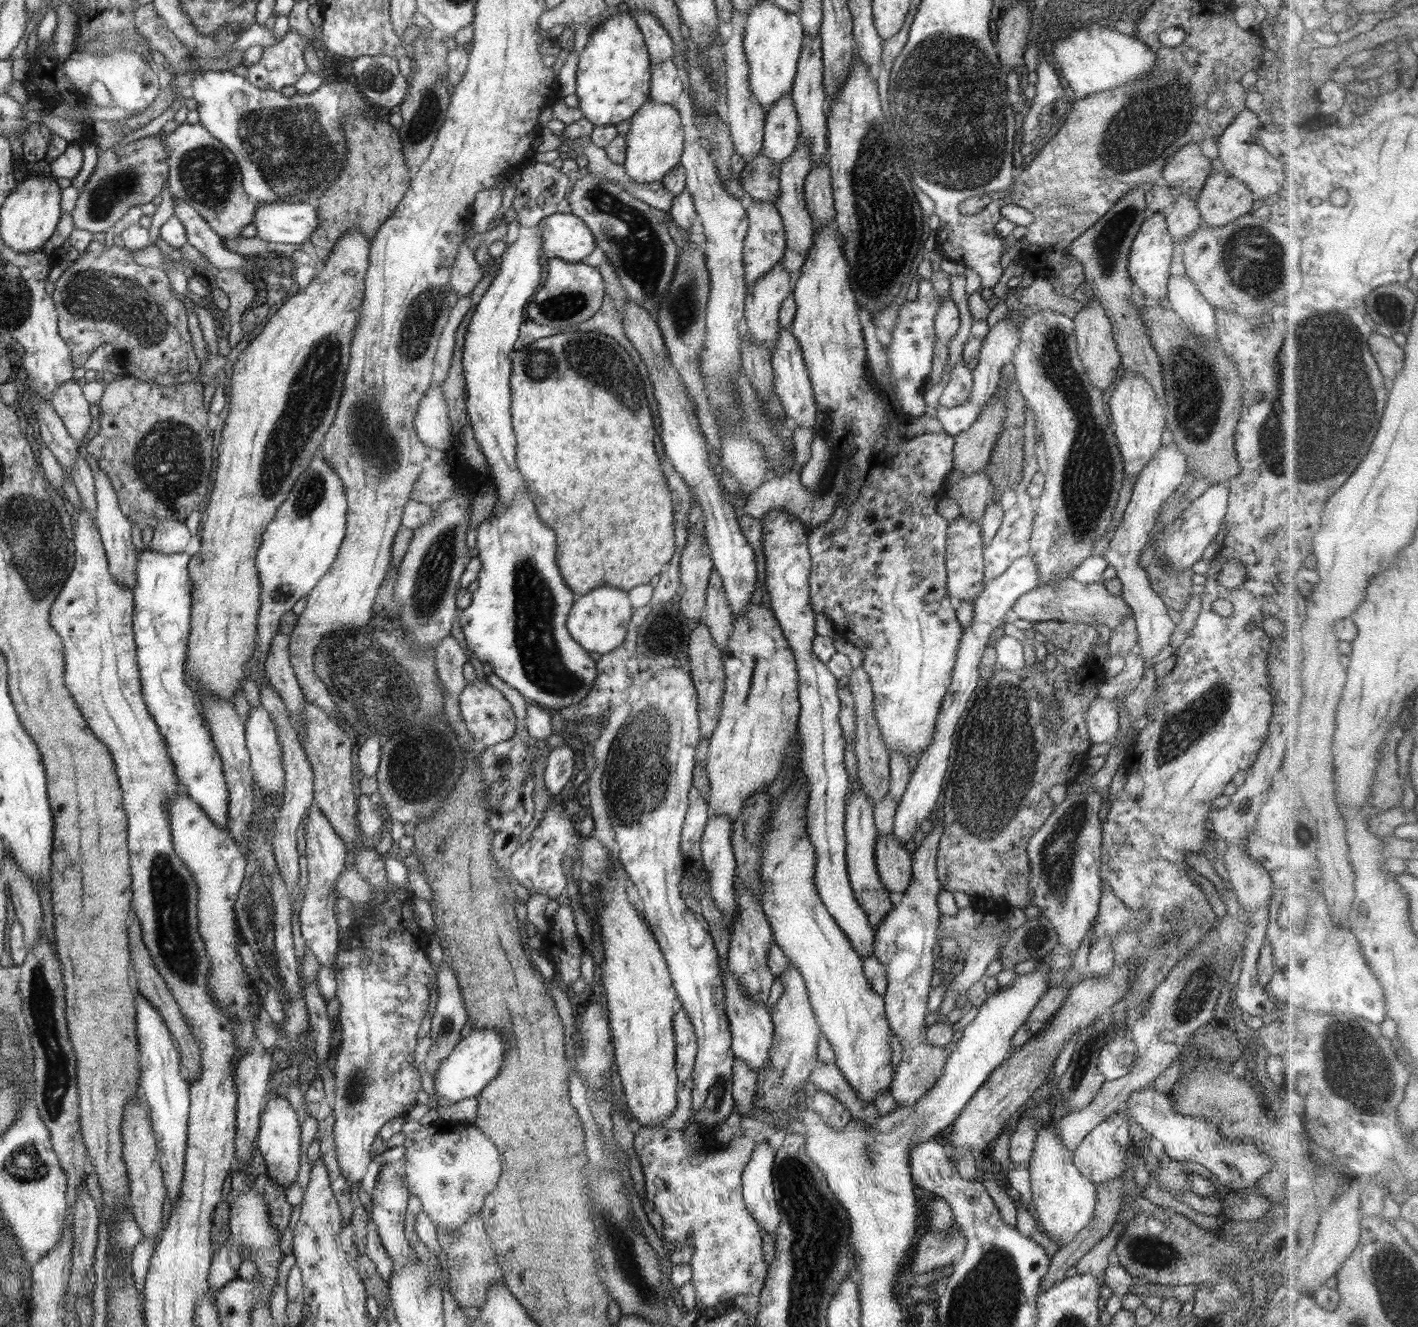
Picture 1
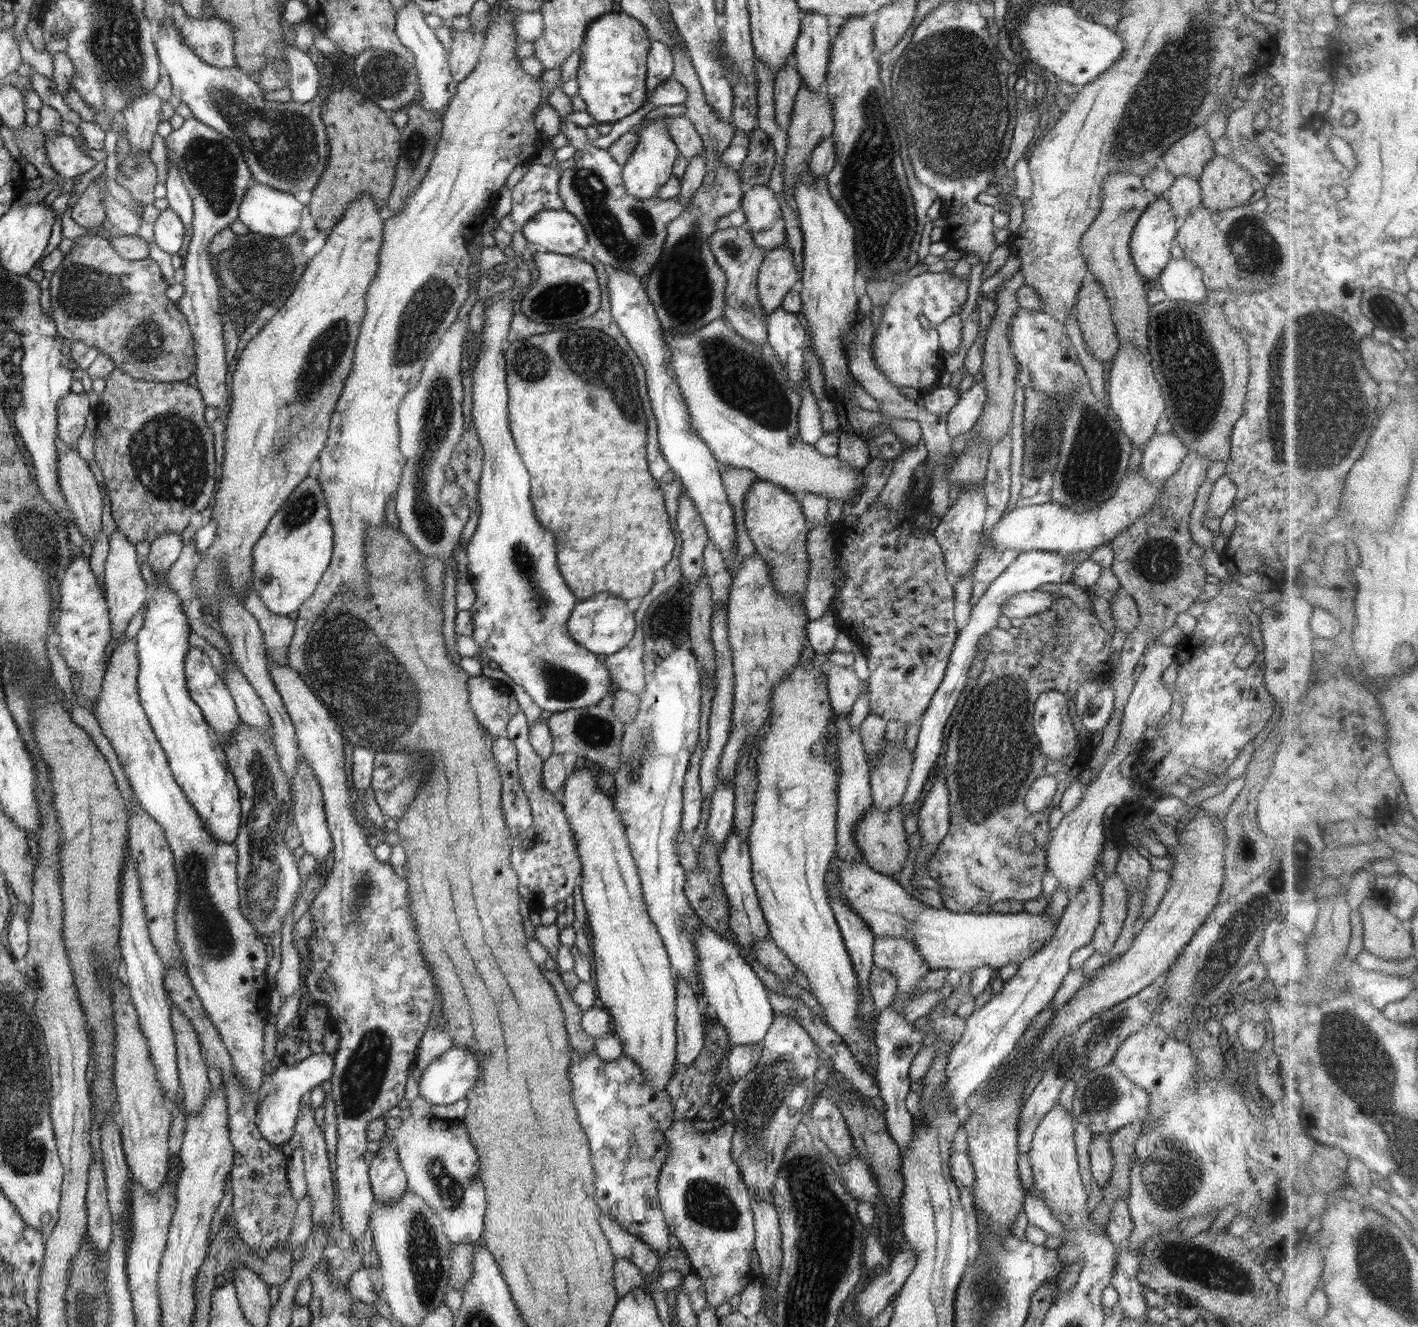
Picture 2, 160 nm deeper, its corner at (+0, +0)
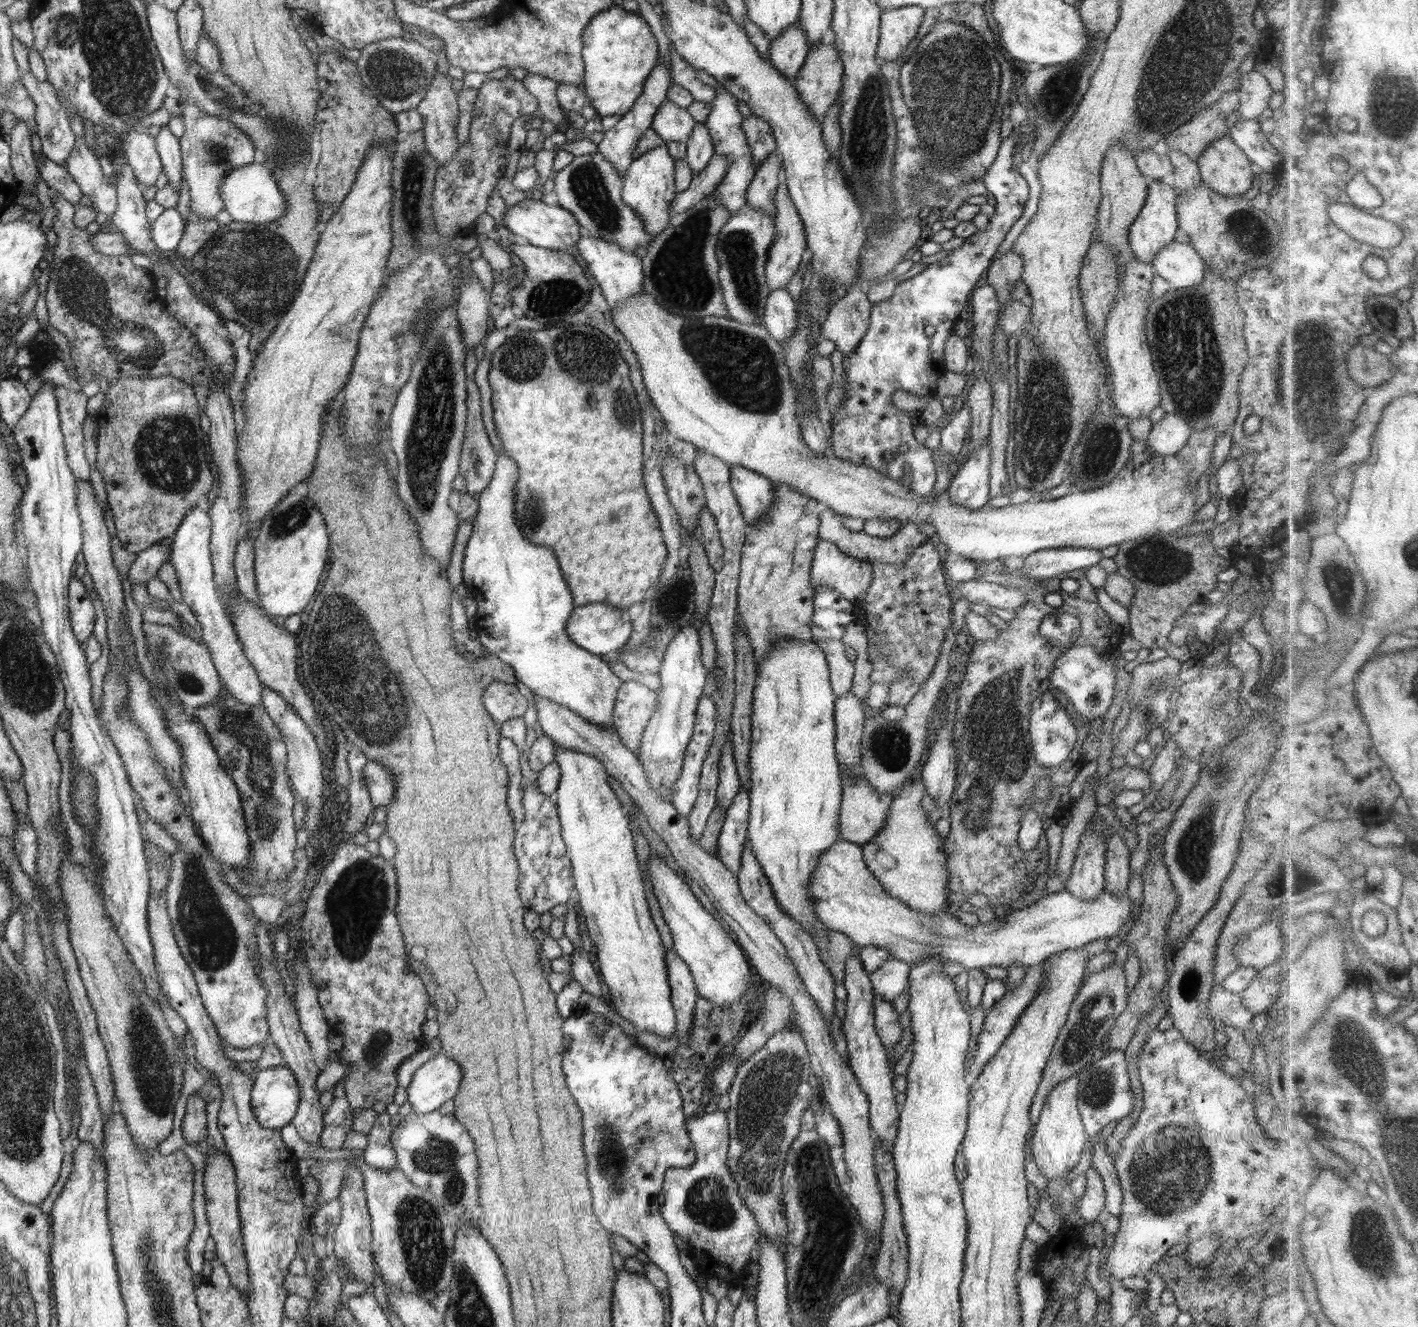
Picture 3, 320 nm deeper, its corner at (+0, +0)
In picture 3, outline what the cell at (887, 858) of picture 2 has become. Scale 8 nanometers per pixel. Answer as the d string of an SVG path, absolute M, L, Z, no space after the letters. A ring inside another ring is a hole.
M841 773L842 798L839 808L840 838L845 841L858 843L862 846L869 843L883 827L890 803L894 800L894 797L885 792L878 792L872 785L866 782L863 776L848 775L848 773Z

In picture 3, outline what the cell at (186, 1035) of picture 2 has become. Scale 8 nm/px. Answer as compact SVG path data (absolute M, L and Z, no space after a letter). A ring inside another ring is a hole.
M193 1093L186 1102L186 1114L182 1118L183 1137L190 1146L197 1146L207 1136L206 1099Z

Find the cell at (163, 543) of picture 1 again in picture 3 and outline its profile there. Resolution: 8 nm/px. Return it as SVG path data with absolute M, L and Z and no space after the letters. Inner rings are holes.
M156 544L145 551L137 553L136 560L130 570L128 579L133 584L145 584L158 575L163 564L170 561L171 547Z

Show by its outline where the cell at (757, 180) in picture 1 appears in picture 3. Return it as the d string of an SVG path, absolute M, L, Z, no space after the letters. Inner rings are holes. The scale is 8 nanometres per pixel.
M754 114L744 116L740 125L747 136L752 164L754 168L758 168L772 152L777 151L772 127L763 118Z

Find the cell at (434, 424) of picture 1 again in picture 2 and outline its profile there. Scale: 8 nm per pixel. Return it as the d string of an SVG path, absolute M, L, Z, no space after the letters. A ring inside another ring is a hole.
M458 318L454 321L454 328L442 337L442 344L434 349L434 356L426 359L426 368L422 369L422 380L418 387L410 391L401 400L397 412L397 423L400 425L400 449L406 457L406 464L401 474L396 496L396 514L400 519L400 530L420 552L433 556L442 561L446 570L446 580L443 592L443 608L445 622L448 628L442 632L446 652L459 666L462 658L456 652L456 634L451 628L458 610L455 608L454 570L450 568L448 558L460 538L460 532L467 524L472 514L466 497L460 499L455 508L446 505L441 500L443 488L447 480L444 469L449 465L450 457L464 434L464 412L462 412L462 398L464 386L460 380L460 360L464 352L464 340L468 332L468 318Z

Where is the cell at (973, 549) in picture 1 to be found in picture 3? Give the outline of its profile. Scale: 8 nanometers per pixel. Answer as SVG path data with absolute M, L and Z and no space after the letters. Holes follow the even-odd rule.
M984 443L981 447L978 447L962 464L953 477L950 486L948 487L948 496L950 496L950 502L952 504L958 504L958 506L966 506L970 510L980 510L988 504L990 500L989 496L989 480L990 480L990 463L991 463L991 446L988 443Z

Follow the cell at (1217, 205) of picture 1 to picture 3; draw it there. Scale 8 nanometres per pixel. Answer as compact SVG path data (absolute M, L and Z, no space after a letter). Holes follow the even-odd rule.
M1226 135L1211 142L1195 164L1202 181L1208 183L1211 191L1224 196L1244 194L1252 186L1257 173L1242 149Z

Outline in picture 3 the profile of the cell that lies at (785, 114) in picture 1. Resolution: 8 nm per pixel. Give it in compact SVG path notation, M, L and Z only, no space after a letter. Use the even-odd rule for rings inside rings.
M799 21L792 24L792 28L786 28L780 38L774 38L770 46L770 61L780 73L793 82L798 71L805 64L809 54L808 42L804 38L804 32L800 28Z

